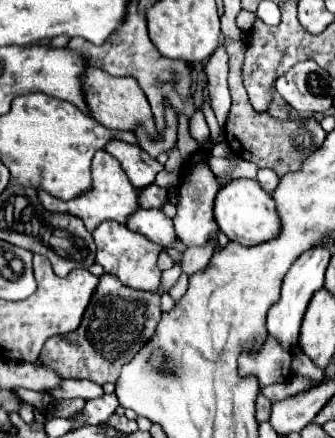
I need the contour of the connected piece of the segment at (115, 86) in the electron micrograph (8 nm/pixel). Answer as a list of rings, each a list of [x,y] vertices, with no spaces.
[[[86,66],[84,74],[82,74],[82,90],[84,90],[84,100],[86,100],[92,116],[98,122],[102,122],[106,128],[110,128],[110,130],[132,130],[140,124],[144,124],[150,134],[154,132],[154,118],[150,112],[150,104],[142,92],[142,88],[136,84],[136,80],[116,78],[104,70]]]

